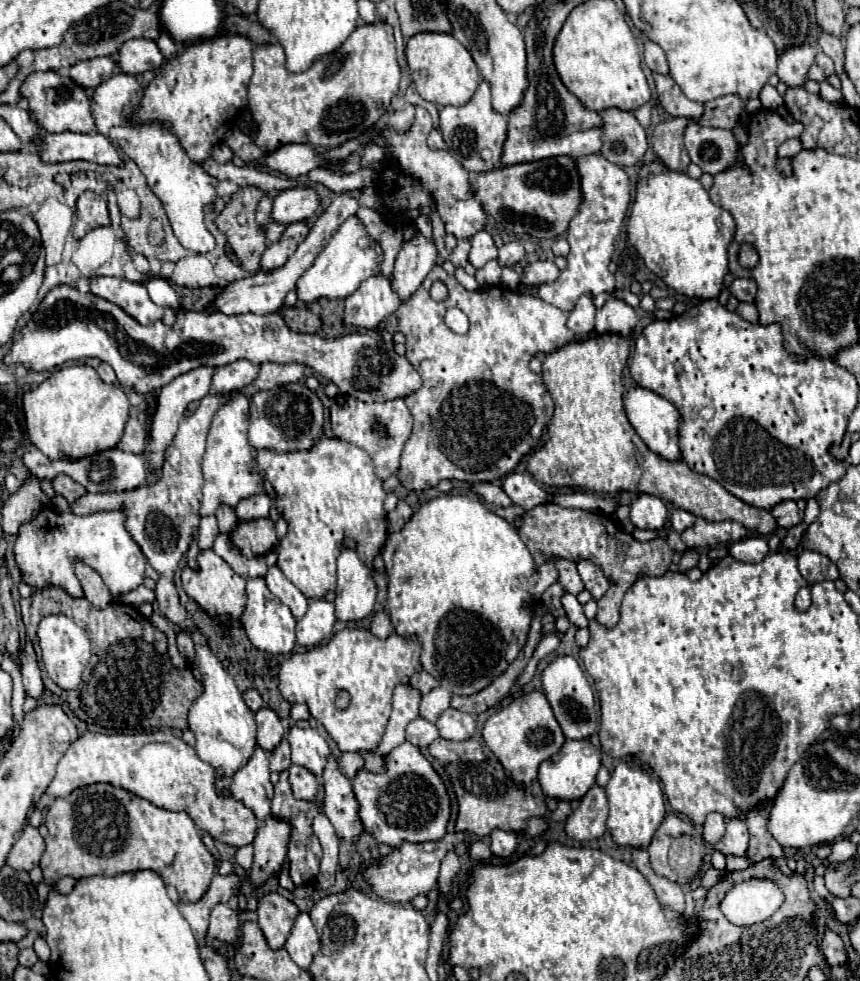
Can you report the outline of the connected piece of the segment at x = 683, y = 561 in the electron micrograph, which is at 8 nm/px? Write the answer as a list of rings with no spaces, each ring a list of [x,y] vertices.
[[[688,550],[688,552],[684,552],[682,558],[680,558],[680,564],[678,564],[678,570],[680,570],[680,572],[686,572],[686,570],[694,568],[694,566],[698,564],[698,558],[700,558],[700,554],[698,554],[696,550]]]

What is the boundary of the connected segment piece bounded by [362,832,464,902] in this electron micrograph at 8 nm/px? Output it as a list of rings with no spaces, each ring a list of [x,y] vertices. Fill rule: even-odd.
[[[446,832],[446,836],[436,842],[418,842],[418,844],[402,842],[398,848],[394,848],[394,852],[366,866],[362,878],[368,882],[368,886],[376,896],[390,902],[410,902],[414,896],[428,894],[434,888],[442,858],[446,856],[448,850],[456,848],[456,844],[460,844],[462,840],[464,840],[464,832]]]

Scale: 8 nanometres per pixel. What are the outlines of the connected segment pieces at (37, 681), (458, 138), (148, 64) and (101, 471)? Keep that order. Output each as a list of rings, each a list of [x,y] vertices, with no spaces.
[[[26,640],[26,644],[24,644],[20,672],[22,672],[22,682],[24,682],[26,694],[30,694],[34,698],[40,698],[42,692],[44,692],[44,684],[42,684],[40,668],[38,668],[38,662],[36,662],[36,652],[34,652],[30,640]]]
[[[480,82],[474,96],[464,106],[444,106],[440,110],[440,132],[450,154],[470,172],[488,172],[498,166],[502,144],[506,138],[508,116],[496,112],[490,102],[490,84]]]
[[[136,38],[132,42],[124,42],[118,54],[118,64],[122,72],[142,74],[146,70],[158,70],[164,62],[164,56],[154,40]]]
[[[32,448],[30,452],[24,454],[24,464],[30,474],[36,474],[38,478],[44,478],[44,480],[52,480],[56,474],[66,474],[78,484],[82,484],[88,492],[124,492],[124,490],[134,490],[138,486],[144,486],[146,482],[144,456],[122,452],[118,448],[108,448],[78,460],[68,458],[66,454],[60,454],[56,460],[50,460],[38,448]]]

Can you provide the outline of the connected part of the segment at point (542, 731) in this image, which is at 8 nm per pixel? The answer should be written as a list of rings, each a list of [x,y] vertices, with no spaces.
[[[538,690],[514,698],[506,708],[492,714],[484,722],[482,738],[484,738],[486,746],[492,750],[492,754],[500,760],[500,764],[508,772],[510,780],[522,788],[530,786],[532,780],[536,780],[540,762],[544,762],[552,754],[556,754],[566,740],[560,730],[560,724],[556,722],[554,714],[552,714],[552,708],[548,706],[548,700]]]

